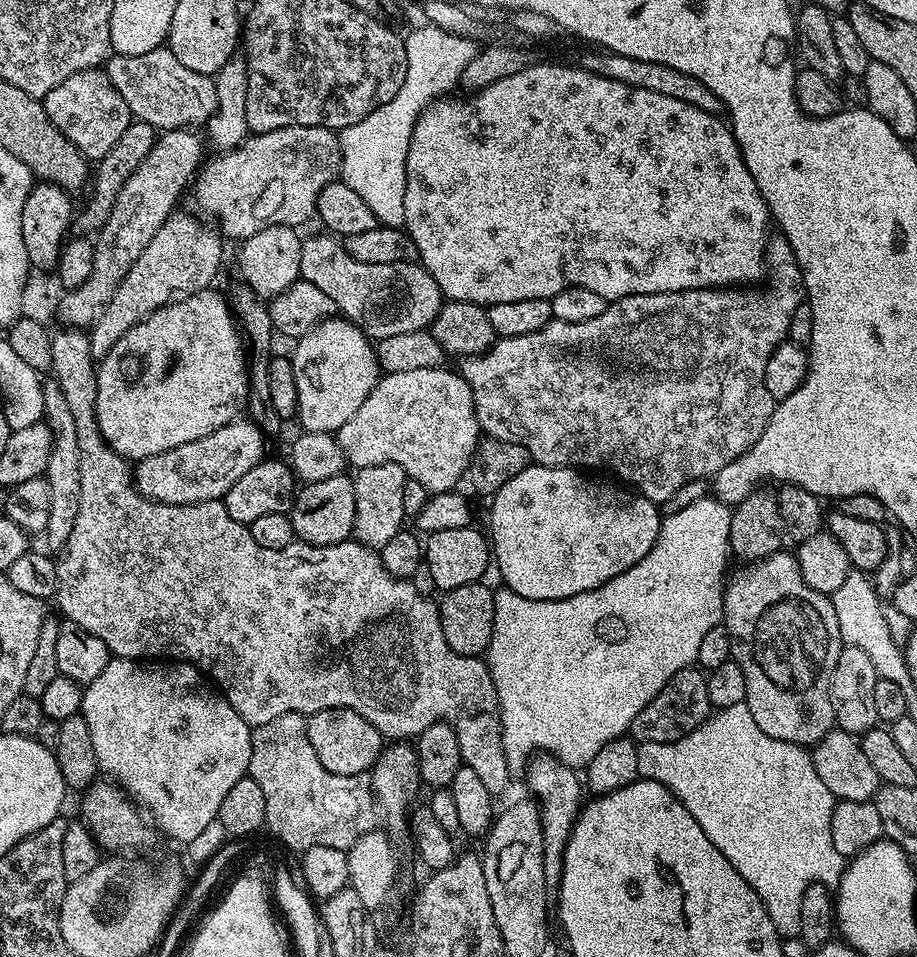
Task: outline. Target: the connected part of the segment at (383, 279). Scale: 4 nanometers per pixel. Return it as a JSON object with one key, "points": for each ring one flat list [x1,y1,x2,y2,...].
{"points":[[331,234,324,236,307,237,302,246,302,262,300,263,300,279,312,282,334,302,337,313,343,319,352,324,357,324,364,331,365,336,373,341,382,338,390,338,394,334,410,334,411,332,423,332,431,325,433,318,438,314,442,303,438,282,432,280,432,275,423,270,412,272,400,280,397,265,371,264,370,262,358,262,350,258,343,243]]}

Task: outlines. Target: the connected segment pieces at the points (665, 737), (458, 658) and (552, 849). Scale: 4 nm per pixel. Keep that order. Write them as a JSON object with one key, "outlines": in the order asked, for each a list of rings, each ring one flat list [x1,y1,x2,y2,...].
{"outlines":[[[696,666,683,668,678,670,678,674,674,674,674,678,670,678,670,682,666,682,666,686,662,686,662,690,658,690,658,694,654,694,654,698,650,702,646,702,646,706,642,706,642,710,632,714,630,736,640,744,646,742,672,744,675,740,681,740,686,734,690,734,698,726,702,726,704,721,713,715,713,712,714,709,708,693,707,675]],[[61,327,52,332,50,342,50,358,52,359,51,375,62,386,66,394,66,402,70,405,70,414,74,417,74,434,78,434,78,454,80,455,80,501,78,502,78,518,74,518,74,526,68,535,68,544,58,556,58,586,56,587,55,603,60,603,64,611,65,621,82,626,82,630,90,630,97,638,106,642,109,653,121,660,151,661,153,658,167,658,172,662,187,662,196,665,205,677,238,710,238,714,250,726,259,726,266,722,274,722,274,718,282,718,282,714,299,712,311,714,318,710,331,708,349,708,354,714,362,714,370,726,380,731,380,735,388,742,408,742,420,736,435,724,448,723,458,738,458,750,463,767,474,770,478,778,493,794,508,784,508,756,504,743,504,727,500,721,500,703,496,687,487,663,479,656,463,656,454,654,446,642,446,634,442,634,442,618,437,601,431,595,419,592,411,579,390,574,386,566,382,566,379,551,359,544,350,539,338,542,334,546,314,546,293,542,282,550,266,550,254,542,247,524,234,522,230,518,230,510,226,510,223,500,207,500,193,504,167,504,157,500,148,500,136,489,134,468,123,456,117,454,102,438,100,427,96,421,96,369,97,361,92,355,92,347,88,342,88,332,77,328]],[[536,754,527,761,528,764,528,788,531,799,540,807,542,818,542,846,544,847,544,873,546,874,546,886,550,890,560,887,562,878,562,866,564,865,564,851,566,842,574,830,576,820,580,816,582,799,580,800,580,788,582,792,582,780,578,777,577,769,568,768,558,758,547,754]]]}

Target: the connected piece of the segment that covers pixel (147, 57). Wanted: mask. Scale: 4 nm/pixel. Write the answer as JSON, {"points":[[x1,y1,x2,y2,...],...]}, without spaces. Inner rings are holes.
{"points":[[166,46,150,50,150,54,129,56,109,55,106,71,114,90,122,94,122,102,141,124,149,124,157,130,190,128,207,125,216,105,216,82,198,70,189,70,174,58],[200,124,200,125,196,125]]}

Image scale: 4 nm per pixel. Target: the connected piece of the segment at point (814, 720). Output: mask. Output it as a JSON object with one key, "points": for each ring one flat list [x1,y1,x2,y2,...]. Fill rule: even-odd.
{"points":[[781,550,765,560,757,560,747,566,740,566,736,573,727,577,724,585,724,615,722,617,724,629,732,639,732,659,742,670,744,675,744,703,747,704,750,714,754,714,754,722,758,722,760,729,770,738,778,738,782,742,814,746,817,742,831,732,834,727,832,714,832,699,830,698,830,674,834,674,834,662,838,662,840,649,844,647,844,639,840,636,838,614,834,614,831,599,818,590,810,590,806,586,806,578,802,578,802,570,798,570,798,562,791,551]]}

